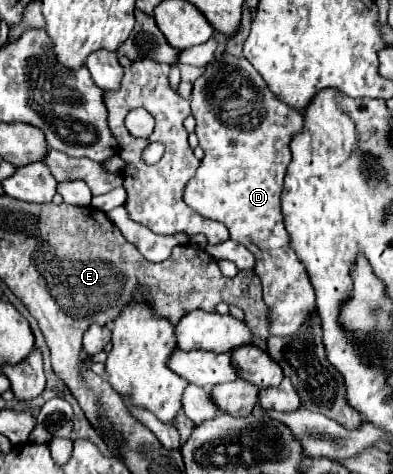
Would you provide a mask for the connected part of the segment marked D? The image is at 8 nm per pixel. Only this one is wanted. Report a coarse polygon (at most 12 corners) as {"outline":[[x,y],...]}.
{"outline":[[223,52],[195,80],[187,206],[255,256],[271,336],[315,292],[279,196],[299,110]]}

